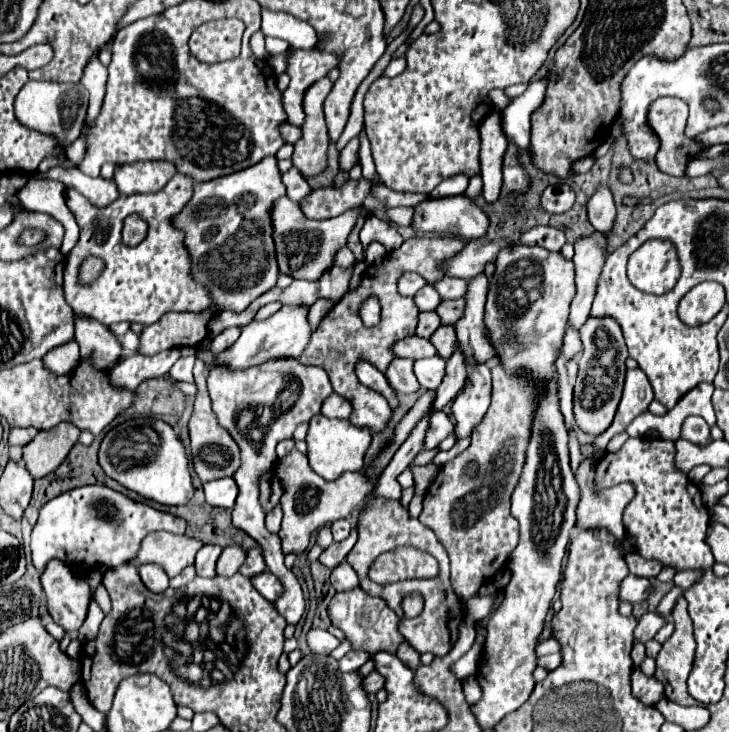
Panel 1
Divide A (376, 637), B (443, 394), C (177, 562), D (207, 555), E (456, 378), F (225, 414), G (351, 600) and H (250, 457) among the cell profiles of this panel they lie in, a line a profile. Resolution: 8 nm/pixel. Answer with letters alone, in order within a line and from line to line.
A G
B E
C
D
F H

